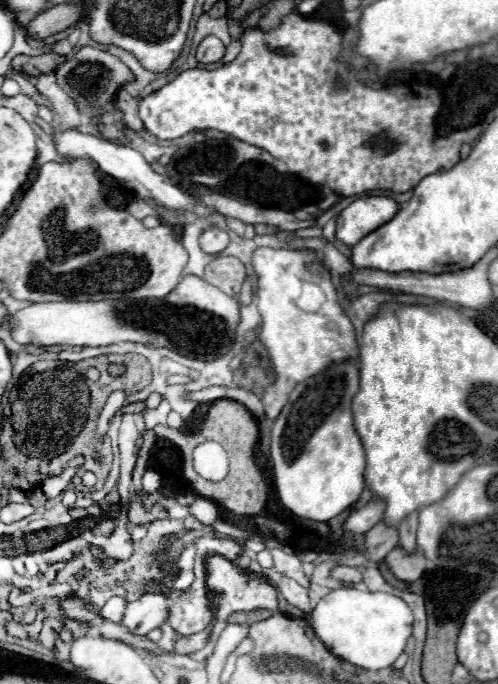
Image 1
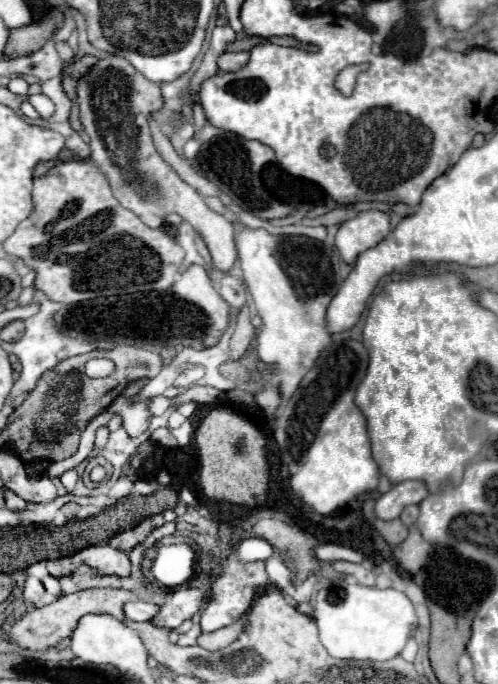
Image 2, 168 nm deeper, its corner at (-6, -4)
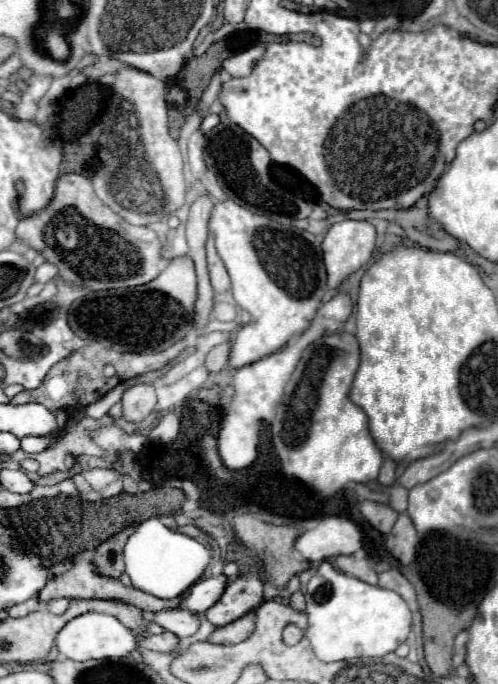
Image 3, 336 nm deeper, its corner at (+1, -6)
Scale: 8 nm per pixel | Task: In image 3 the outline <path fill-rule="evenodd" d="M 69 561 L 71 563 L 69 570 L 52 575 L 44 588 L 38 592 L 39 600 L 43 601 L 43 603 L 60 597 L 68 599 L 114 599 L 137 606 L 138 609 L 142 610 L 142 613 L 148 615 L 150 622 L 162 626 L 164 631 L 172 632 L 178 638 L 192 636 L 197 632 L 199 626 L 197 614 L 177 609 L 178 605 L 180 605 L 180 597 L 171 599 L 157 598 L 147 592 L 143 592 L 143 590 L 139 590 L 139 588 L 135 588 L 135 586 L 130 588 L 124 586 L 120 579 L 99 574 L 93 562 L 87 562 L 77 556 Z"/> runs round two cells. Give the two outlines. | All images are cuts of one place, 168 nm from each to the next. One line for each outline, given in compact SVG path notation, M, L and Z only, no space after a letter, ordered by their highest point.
M77 556L69 561L71 563L69 570L52 575L44 588L38 592L39 600L43 601L43 603L60 597L68 599L114 599L137 606L138 609L142 610L142 613L147 615L150 613L158 613L160 610L176 609L180 605L180 597L171 599L157 598L147 592L143 592L143 590L139 590L139 588L135 588L135 586L131 586L130 588L124 586L120 579L99 574L93 562L87 562Z
M177 608L150 613L148 620L162 626L164 631L172 632L178 638L192 636L199 626L197 614Z

